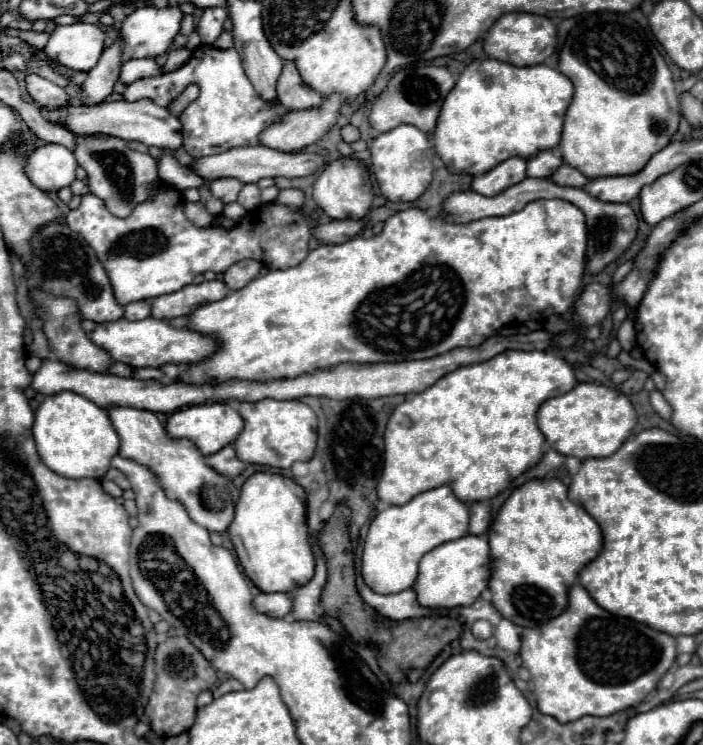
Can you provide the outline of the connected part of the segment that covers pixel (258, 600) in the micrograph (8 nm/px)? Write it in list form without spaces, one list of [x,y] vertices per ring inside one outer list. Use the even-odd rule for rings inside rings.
[[[259,594],[253,600],[255,610],[259,610],[261,614],[269,614],[273,618],[285,618],[287,614],[291,614],[293,608],[293,600],[289,594]]]

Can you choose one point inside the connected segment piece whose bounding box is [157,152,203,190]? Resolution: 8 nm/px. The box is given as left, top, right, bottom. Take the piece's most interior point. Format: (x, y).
(171, 172)

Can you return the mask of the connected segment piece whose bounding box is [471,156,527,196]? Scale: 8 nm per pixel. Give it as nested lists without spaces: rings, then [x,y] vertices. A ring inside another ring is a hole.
[[[519,156],[509,158],[509,160],[501,162],[501,164],[497,164],[493,170],[477,176],[473,180],[471,188],[477,190],[479,194],[485,194],[485,196],[499,194],[501,190],[521,182],[527,176],[525,168],[527,168],[527,160],[525,158],[519,158]]]

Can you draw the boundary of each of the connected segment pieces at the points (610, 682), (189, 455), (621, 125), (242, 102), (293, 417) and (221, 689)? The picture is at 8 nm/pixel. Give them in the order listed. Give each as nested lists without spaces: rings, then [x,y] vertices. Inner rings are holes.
[[[581,584],[571,586],[569,606],[563,614],[559,614],[557,618],[553,618],[553,622],[547,622],[545,626],[523,630],[521,642],[523,646],[519,656],[523,660],[523,666],[531,672],[531,682],[537,694],[537,708],[541,714],[549,714],[561,724],[575,722],[587,714],[611,716],[639,704],[651,690],[657,688],[661,676],[675,664],[677,658],[673,636],[653,630],[647,624],[609,614],[607,610],[597,606],[597,602]]]
[[[117,408],[109,410],[109,418],[121,440],[119,446],[121,456],[149,466],[149,470],[153,470],[153,474],[159,478],[167,496],[179,500],[187,508],[193,522],[201,524],[209,532],[225,532],[229,528],[235,514],[235,502],[239,500],[239,490],[235,488],[231,478],[219,474],[205,462],[205,456],[191,440],[169,438],[157,416],[147,410]],[[201,492],[203,492],[203,504],[201,504]]]
[[[597,12],[579,22],[595,24],[575,24],[559,52],[559,70],[575,86],[559,142],[561,156],[589,178],[637,170],[677,132],[681,106],[673,74],[649,28],[631,14]]]
[[[199,46],[191,54],[191,60],[173,74],[161,74],[131,82],[123,98],[129,102],[137,98],[149,98],[159,106],[169,106],[171,100],[177,98],[189,84],[197,84],[201,88],[201,94],[181,112],[179,120],[183,124],[183,146],[193,158],[221,154],[237,146],[259,146],[259,134],[277,118],[289,112],[285,106],[267,102],[255,92],[253,84],[243,72],[237,50],[219,50],[215,46]]]
[[[299,400],[233,402],[235,410],[245,420],[243,432],[233,442],[237,456],[247,464],[263,464],[275,468],[291,468],[297,460],[311,460],[317,448],[317,414]]]
[[[227,678],[225,682],[221,682],[215,690],[213,690],[213,698],[219,698],[219,696],[223,696],[223,694],[227,694],[227,692],[233,692],[233,690],[241,690],[243,686],[241,686],[241,682],[237,682],[235,678]]]

